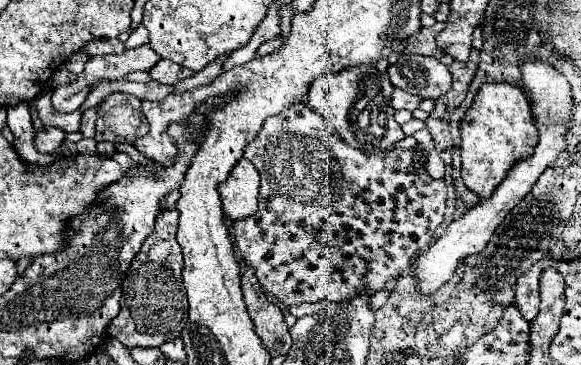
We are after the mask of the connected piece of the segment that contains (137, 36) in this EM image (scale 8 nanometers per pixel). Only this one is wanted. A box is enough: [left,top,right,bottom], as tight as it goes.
[125,24,149,48]

